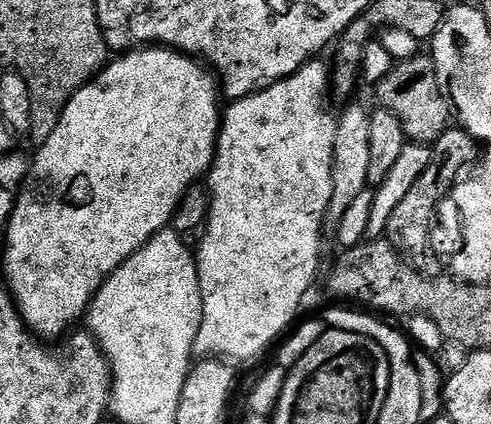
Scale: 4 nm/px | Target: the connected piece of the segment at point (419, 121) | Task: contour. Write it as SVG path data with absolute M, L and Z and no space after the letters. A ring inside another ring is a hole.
M419 54L397 61L392 71L378 83L376 92L377 103L400 118L407 141L430 146L451 127L452 109L438 81L433 55Z

